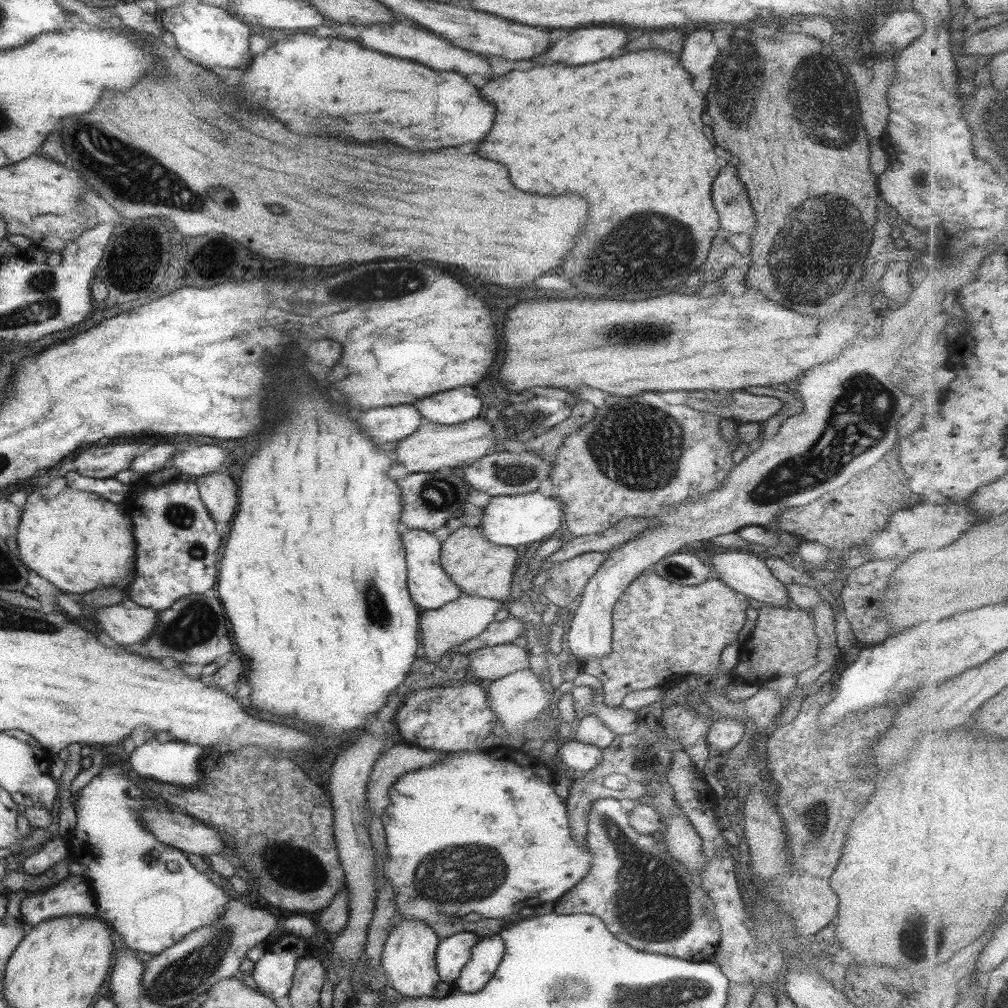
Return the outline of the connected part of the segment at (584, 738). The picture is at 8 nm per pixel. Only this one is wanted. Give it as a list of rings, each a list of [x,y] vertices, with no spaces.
[[[587,715],[568,730],[570,738],[583,744],[590,744],[601,750],[611,745],[615,735],[595,715]]]

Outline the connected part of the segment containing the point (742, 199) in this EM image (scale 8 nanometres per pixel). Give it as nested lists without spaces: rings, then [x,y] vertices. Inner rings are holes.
[[[723,168],[715,176],[710,199],[718,216],[719,228],[726,237],[750,232],[755,226],[755,213],[749,205],[747,191],[731,168]]]

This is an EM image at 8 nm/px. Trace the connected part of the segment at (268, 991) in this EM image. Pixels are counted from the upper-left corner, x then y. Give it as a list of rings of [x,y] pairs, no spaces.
[[[279,934],[266,944],[266,951],[254,963],[252,978],[256,990],[270,999],[287,996],[297,959],[313,957],[316,946],[312,938],[292,934]]]

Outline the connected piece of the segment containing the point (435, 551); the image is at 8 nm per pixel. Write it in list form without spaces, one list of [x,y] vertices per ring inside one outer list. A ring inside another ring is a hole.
[[[405,529],[400,535],[406,560],[406,587],[410,599],[420,610],[441,609],[443,604],[455,600],[461,594],[459,587],[445,575],[439,565],[440,542],[430,532]]]

